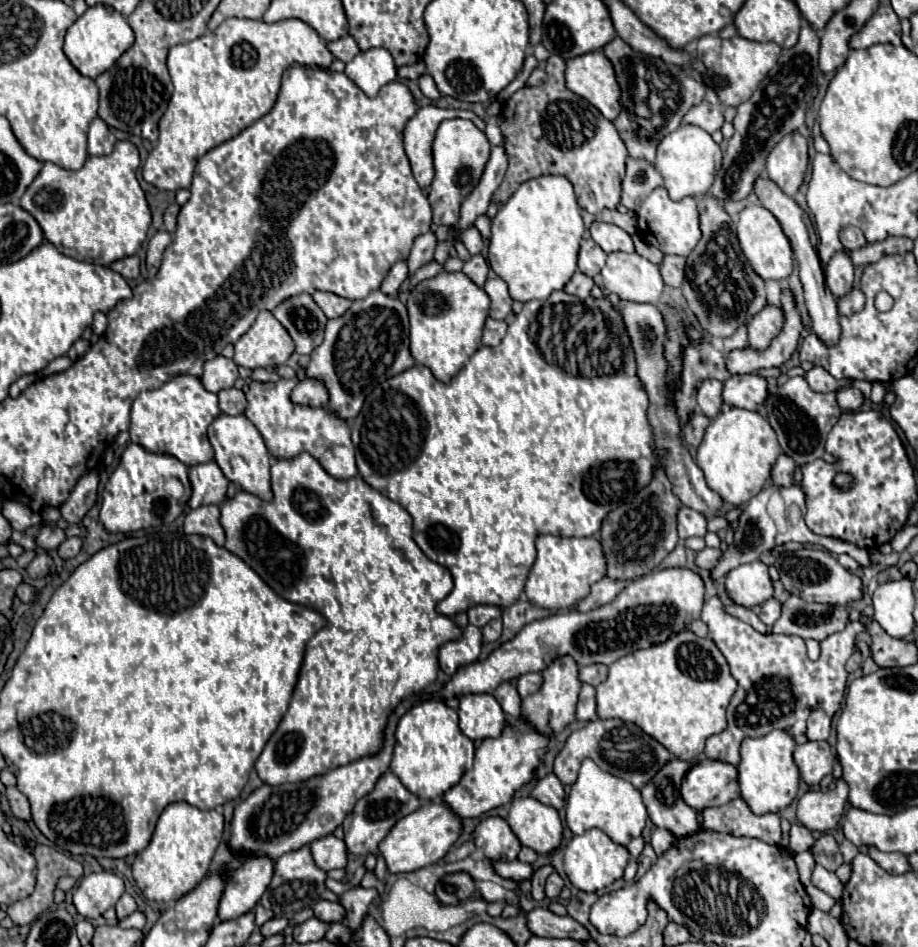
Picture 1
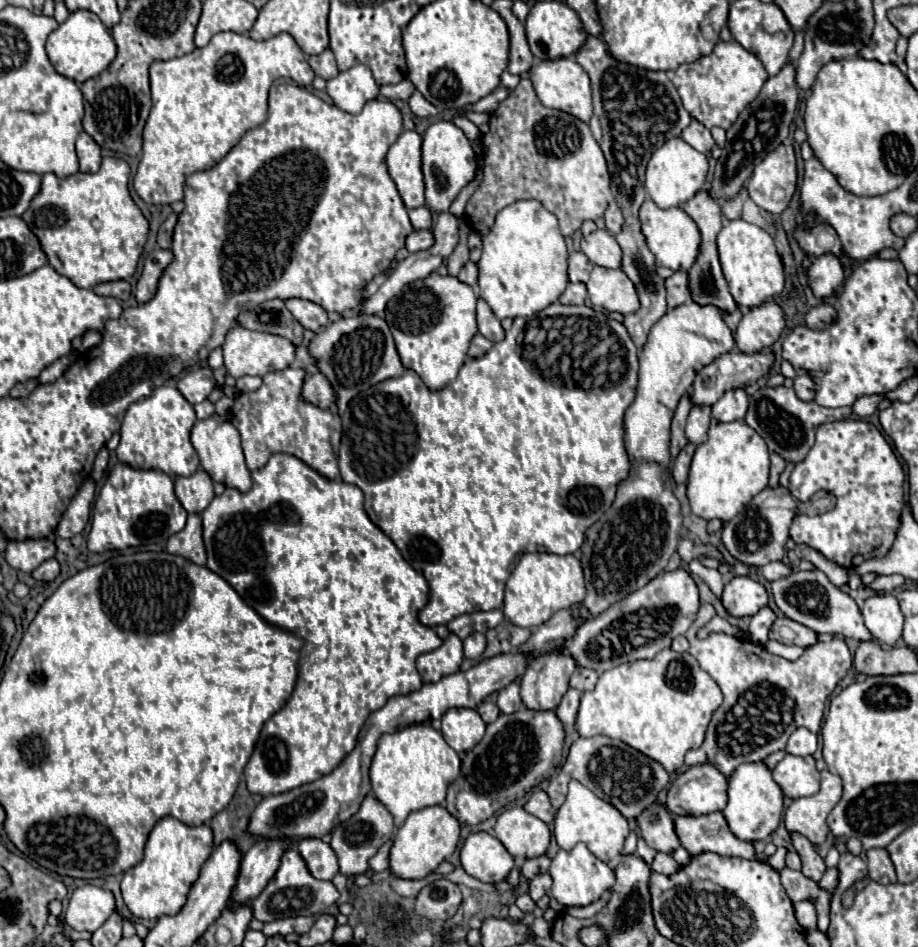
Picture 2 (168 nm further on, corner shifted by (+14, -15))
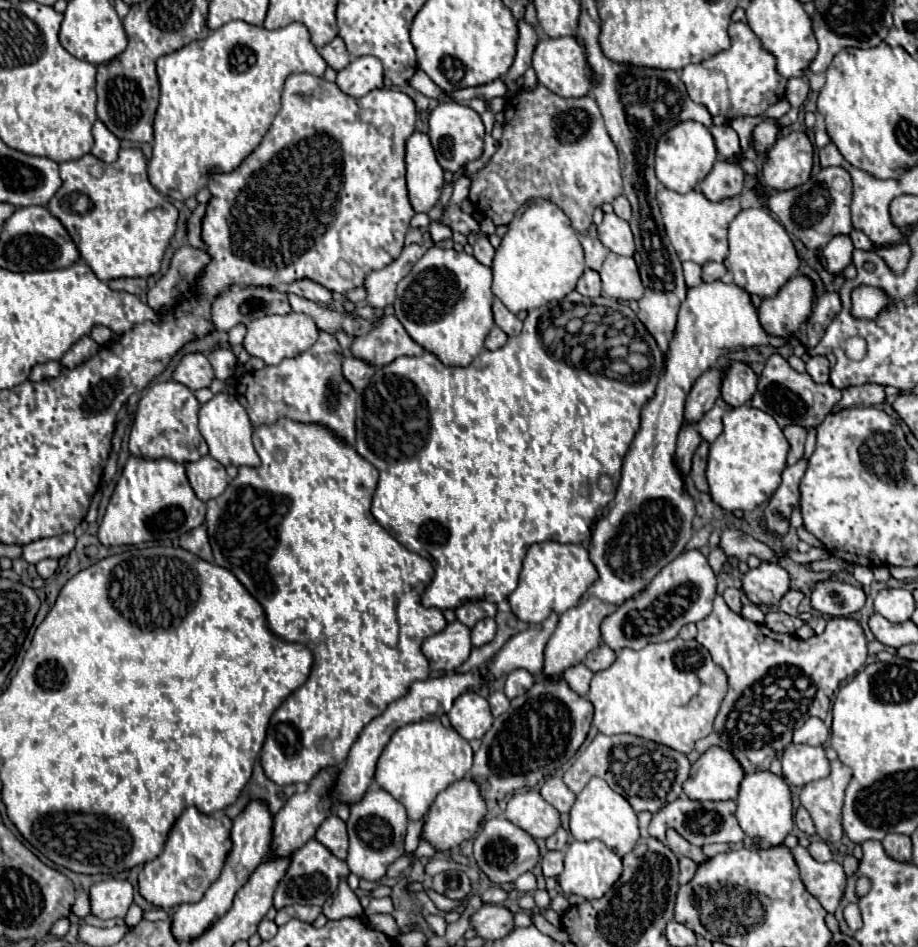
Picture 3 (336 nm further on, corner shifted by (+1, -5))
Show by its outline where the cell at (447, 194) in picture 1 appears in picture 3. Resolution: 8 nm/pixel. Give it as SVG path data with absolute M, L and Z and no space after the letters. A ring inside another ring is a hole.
M439 102L439 106L429 116L429 138L437 154L437 162L443 170L459 174L469 162L481 158L483 154L485 128L479 114L457 102Z

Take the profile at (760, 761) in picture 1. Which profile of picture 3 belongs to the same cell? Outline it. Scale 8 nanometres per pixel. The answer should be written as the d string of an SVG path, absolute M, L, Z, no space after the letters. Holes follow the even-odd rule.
M769 770L745 774L739 786L739 798L737 798L737 822L743 828L743 832L749 838L753 838L759 846L763 848L779 846L793 828L791 790L789 790L789 784L783 780L783 776L777 776Z

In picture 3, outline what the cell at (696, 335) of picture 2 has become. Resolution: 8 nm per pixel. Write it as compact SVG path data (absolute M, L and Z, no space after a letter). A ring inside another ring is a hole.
M721 280L711 284L703 282L687 290L687 300L681 304L675 334L665 354L665 370L657 382L655 396L641 410L641 428L623 458L623 478L617 494L609 506L605 506L593 530L589 554L599 578L581 596L579 606L561 614L557 630L545 646L545 664L541 672L545 678L559 680L565 670L581 664L585 654L601 642L601 620L633 594L641 592L649 584L649 578L653 580L665 564L685 550L685 544L693 536L695 502L685 492L683 478L675 466L675 442L685 420L687 394L705 370L717 366L719 358L737 348L755 346L755 342L781 346L787 338L767 336L745 290Z

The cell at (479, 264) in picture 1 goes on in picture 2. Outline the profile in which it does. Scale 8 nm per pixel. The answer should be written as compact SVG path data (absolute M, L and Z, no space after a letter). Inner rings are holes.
M466 262L458 274L458 280L460 282L466 282L470 286L476 286L476 280L478 280L478 266L474 262Z

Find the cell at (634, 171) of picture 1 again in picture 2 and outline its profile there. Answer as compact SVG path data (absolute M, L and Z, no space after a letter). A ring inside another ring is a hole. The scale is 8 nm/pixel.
M610 202L610 206L606 208L604 220L606 220L606 230L608 230L610 234L618 234L618 232L620 232L624 218L622 218L622 212L618 210L618 206L616 206L614 202Z

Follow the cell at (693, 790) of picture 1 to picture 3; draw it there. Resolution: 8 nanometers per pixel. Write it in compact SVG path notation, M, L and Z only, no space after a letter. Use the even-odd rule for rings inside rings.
M719 746L709 748L691 766L691 774L685 780L683 792L691 800L735 800L739 782L743 778L741 764Z

